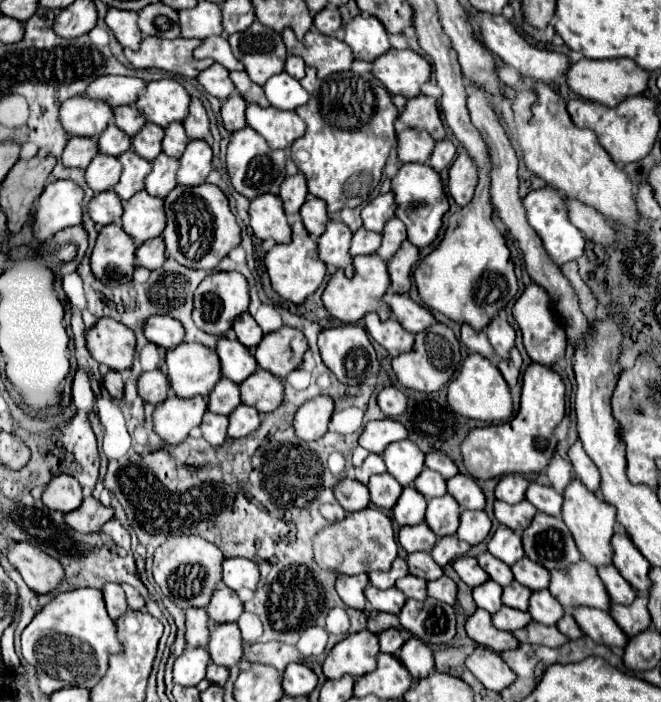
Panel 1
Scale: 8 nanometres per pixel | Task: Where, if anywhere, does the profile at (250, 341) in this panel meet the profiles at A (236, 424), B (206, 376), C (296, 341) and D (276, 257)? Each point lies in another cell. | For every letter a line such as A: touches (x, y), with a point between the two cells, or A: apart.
A: apart
B: apart
C: touches (259, 342)
D: apart

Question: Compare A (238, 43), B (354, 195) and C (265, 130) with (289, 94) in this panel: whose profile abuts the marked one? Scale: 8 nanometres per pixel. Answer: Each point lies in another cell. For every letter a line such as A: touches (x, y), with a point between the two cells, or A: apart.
A: touches (271, 76)
B: touches (305, 91)
C: touches (282, 109)

